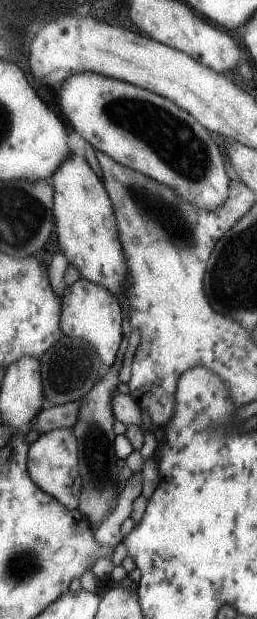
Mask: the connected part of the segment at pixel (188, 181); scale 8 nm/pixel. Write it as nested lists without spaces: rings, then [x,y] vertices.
[[[80,68],[79,72],[75,72],[59,87],[59,105],[65,113],[64,119],[96,151],[109,154],[121,165],[139,169],[141,173],[147,173],[149,177],[171,185],[183,199],[199,209],[217,211],[230,199],[229,177],[225,173],[219,147],[215,145],[211,133],[193,119],[193,114],[179,109],[170,98],[141,89],[127,81],[119,81],[115,77],[103,77],[101,73],[93,73],[86,68]]]

